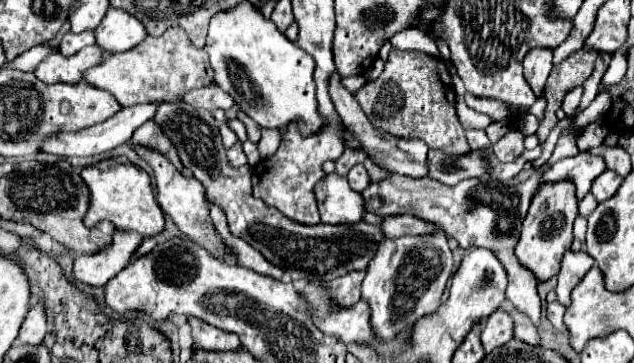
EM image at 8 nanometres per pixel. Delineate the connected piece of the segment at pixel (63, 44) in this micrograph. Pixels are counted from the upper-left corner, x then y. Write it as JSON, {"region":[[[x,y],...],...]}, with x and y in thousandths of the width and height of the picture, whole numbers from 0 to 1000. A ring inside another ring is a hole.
{"region":[[[132,85],[132,91],[104,91],[91,124],[91,140],[98,152],[117,152],[123,146],[129,129],[136,124],[148,124],[148,91],[145,85]]]}

